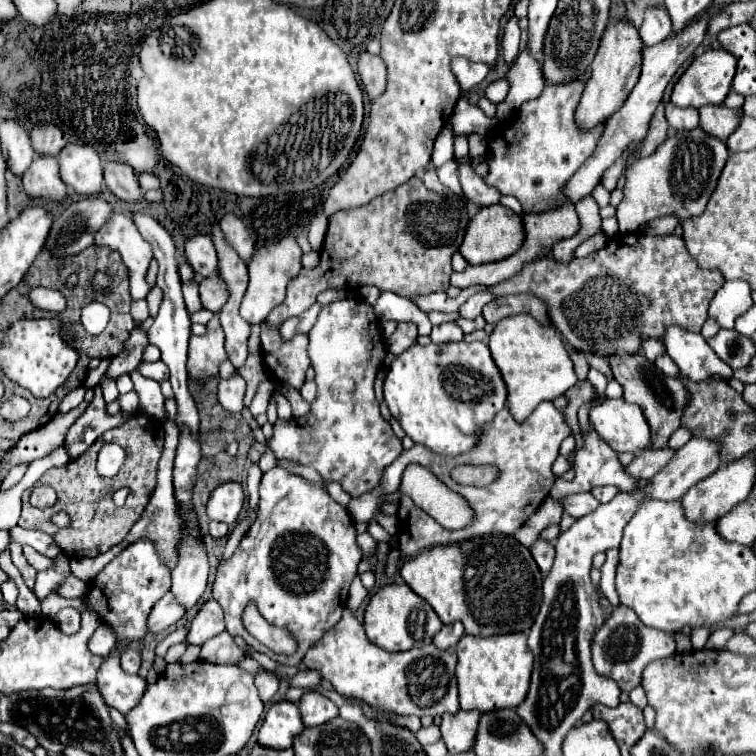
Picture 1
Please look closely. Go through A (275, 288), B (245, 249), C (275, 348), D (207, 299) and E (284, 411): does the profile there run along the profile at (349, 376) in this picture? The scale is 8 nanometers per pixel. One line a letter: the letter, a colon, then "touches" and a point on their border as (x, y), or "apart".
A: apart
B: apart
C: touches (307, 351)
D: apart
E: touches (285, 419)

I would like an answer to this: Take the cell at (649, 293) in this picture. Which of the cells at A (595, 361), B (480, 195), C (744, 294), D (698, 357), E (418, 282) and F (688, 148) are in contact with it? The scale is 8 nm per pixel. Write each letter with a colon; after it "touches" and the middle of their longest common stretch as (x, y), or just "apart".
A: touches (599, 355)
B: apart
C: touches (712, 298)
D: touches (681, 328)
E: touches (429, 293)
F: touches (628, 232)

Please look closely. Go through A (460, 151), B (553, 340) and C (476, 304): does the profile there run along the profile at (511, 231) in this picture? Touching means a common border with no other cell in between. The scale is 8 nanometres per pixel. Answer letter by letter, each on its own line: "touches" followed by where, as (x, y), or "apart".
A: apart
B: apart
C: apart

